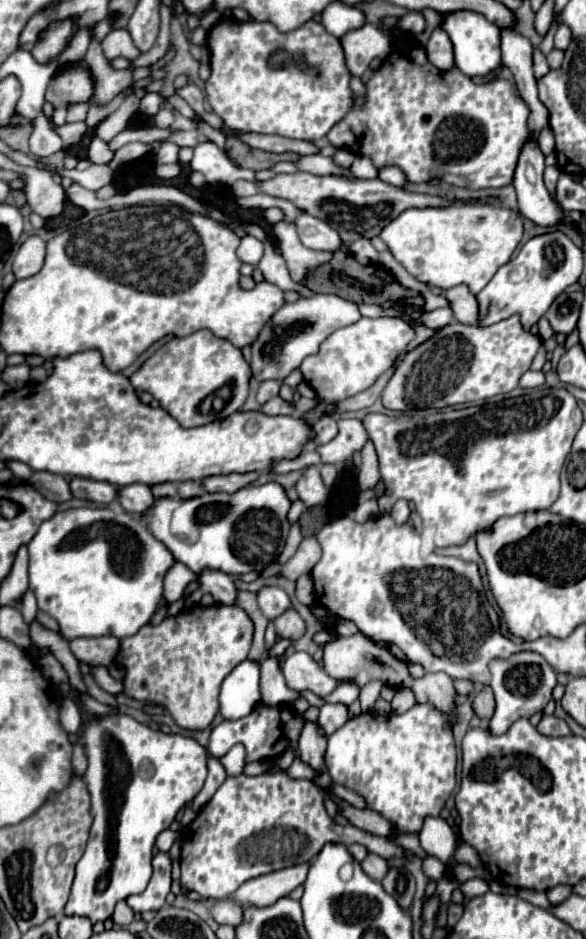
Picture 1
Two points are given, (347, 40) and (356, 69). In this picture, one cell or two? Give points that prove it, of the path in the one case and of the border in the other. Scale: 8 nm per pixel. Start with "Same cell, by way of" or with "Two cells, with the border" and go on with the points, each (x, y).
Same cell, by way of (352, 55)

